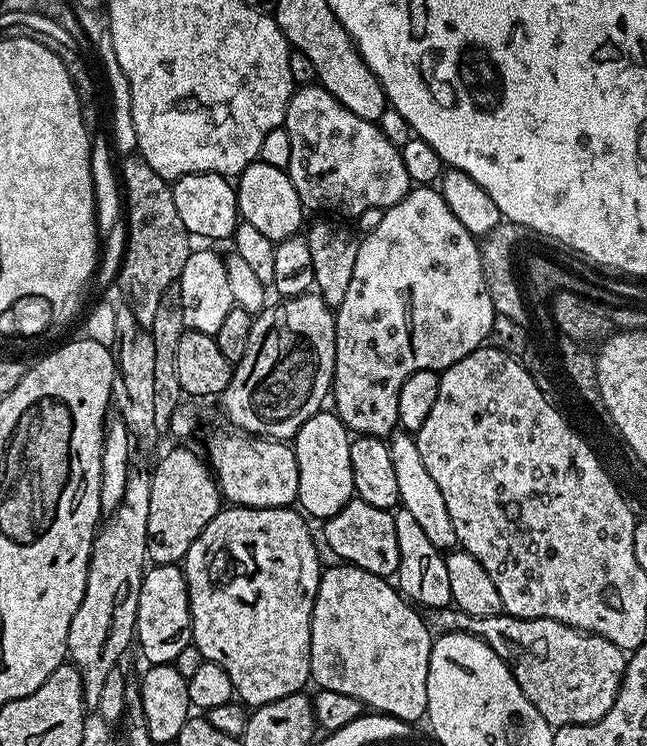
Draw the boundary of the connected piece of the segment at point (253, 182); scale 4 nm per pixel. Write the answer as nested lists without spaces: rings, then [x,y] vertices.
[[[257,158],[240,171],[234,187],[238,216],[243,223],[255,226],[261,234],[266,234],[266,238],[274,242],[295,236],[301,231],[300,223],[306,217],[306,209],[300,203],[298,190],[285,169],[270,166]]]

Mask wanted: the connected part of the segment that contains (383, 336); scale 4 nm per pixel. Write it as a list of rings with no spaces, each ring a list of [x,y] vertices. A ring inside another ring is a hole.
[[[416,186],[405,194],[392,208],[384,209],[382,222],[375,226],[372,232],[367,233],[359,241],[357,262],[354,263],[354,272],[351,275],[350,286],[347,287],[346,298],[334,312],[336,318],[336,369],[332,375],[331,403],[340,421],[348,427],[349,433],[362,436],[379,436],[388,438],[397,431],[400,419],[398,418],[398,394],[402,390],[402,382],[415,372],[430,370],[436,372],[450,367],[454,362],[466,358],[474,349],[481,347],[489,339],[491,324],[496,318],[494,302],[490,302],[490,290],[486,286],[486,278],[480,261],[480,244],[477,237],[472,235],[458,218],[446,206],[443,196],[432,186]]]

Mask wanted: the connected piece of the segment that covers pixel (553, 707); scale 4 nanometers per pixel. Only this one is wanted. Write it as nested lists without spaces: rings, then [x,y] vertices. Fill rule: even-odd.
[[[432,606],[429,612],[423,613],[424,623],[433,633],[442,632],[469,632],[471,636],[477,636],[484,640],[508,664],[508,668],[514,674],[522,694],[546,718],[553,729],[565,728],[571,724],[593,724],[598,722],[608,711],[610,706],[618,698],[618,690],[624,681],[624,671],[628,665],[628,656],[623,648],[614,646],[606,638],[596,636],[593,632],[582,632],[579,628],[572,628],[569,624],[563,624],[557,620],[546,618],[534,618],[527,620],[521,616],[497,614],[494,616],[471,616],[461,612],[456,606]]]

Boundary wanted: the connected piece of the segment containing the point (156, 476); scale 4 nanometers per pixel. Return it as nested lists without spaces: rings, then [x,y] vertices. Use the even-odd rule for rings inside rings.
[[[172,448],[150,475],[150,522],[147,559],[152,564],[179,565],[202,530],[222,510],[222,497],[209,465],[188,448]]]

